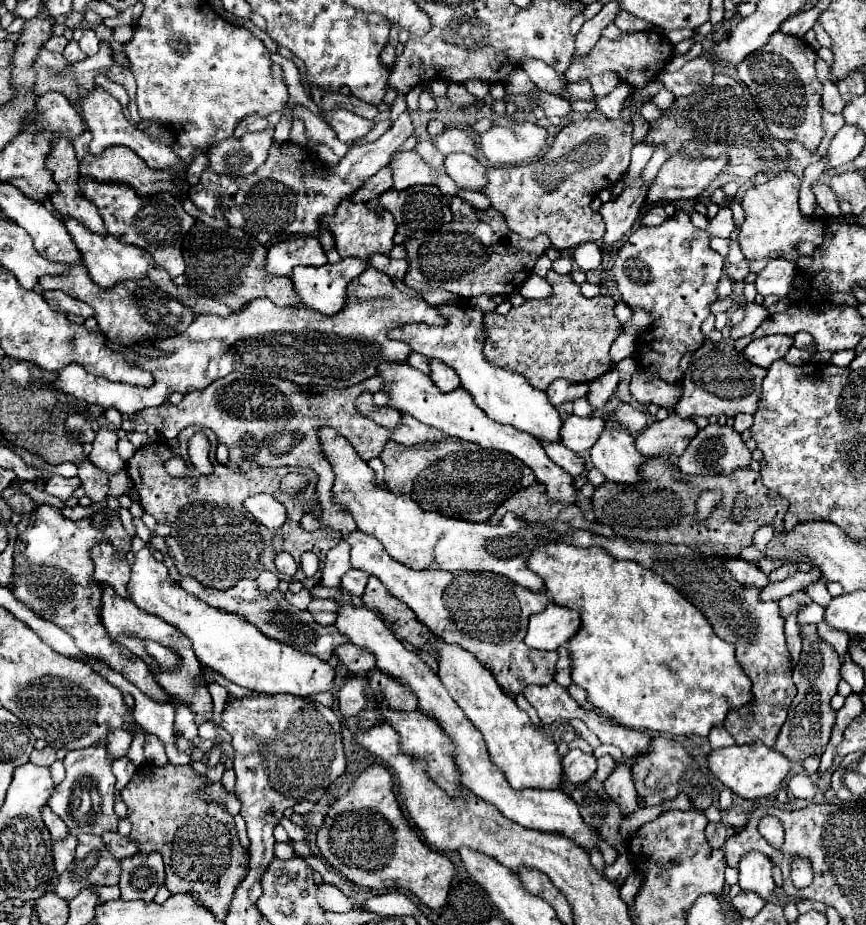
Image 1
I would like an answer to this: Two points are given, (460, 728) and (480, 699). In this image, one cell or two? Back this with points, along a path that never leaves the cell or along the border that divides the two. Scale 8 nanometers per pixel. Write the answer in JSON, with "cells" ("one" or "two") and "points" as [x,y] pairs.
{"cells":"two","points":[[437,674],[441,683],[451,694],[453,701],[463,710],[465,717],[475,726],[475,729],[482,733],[489,759],[498,768]]}

